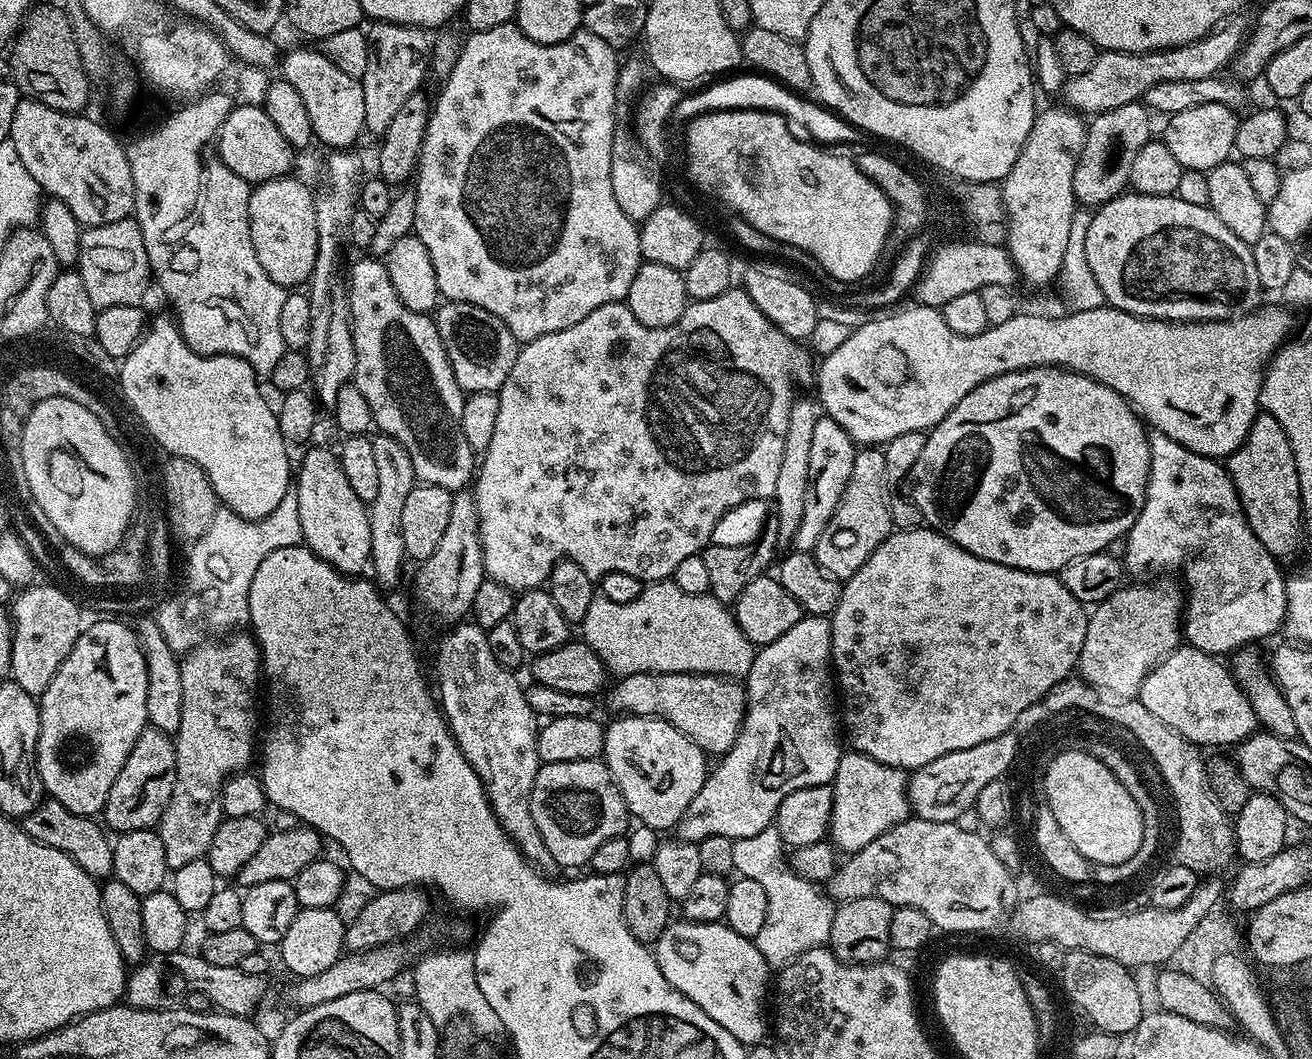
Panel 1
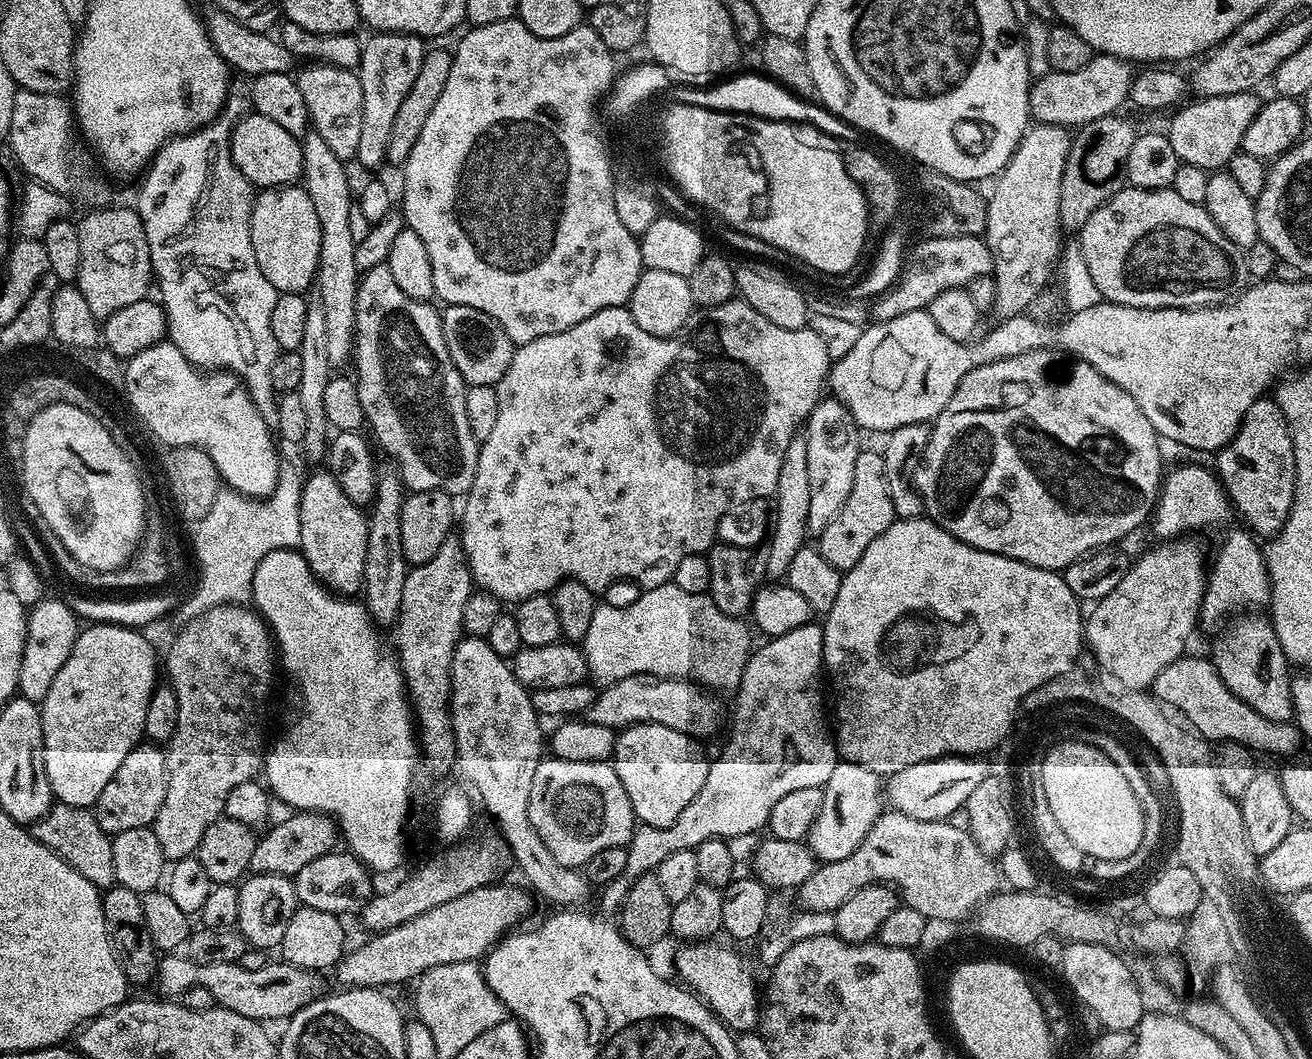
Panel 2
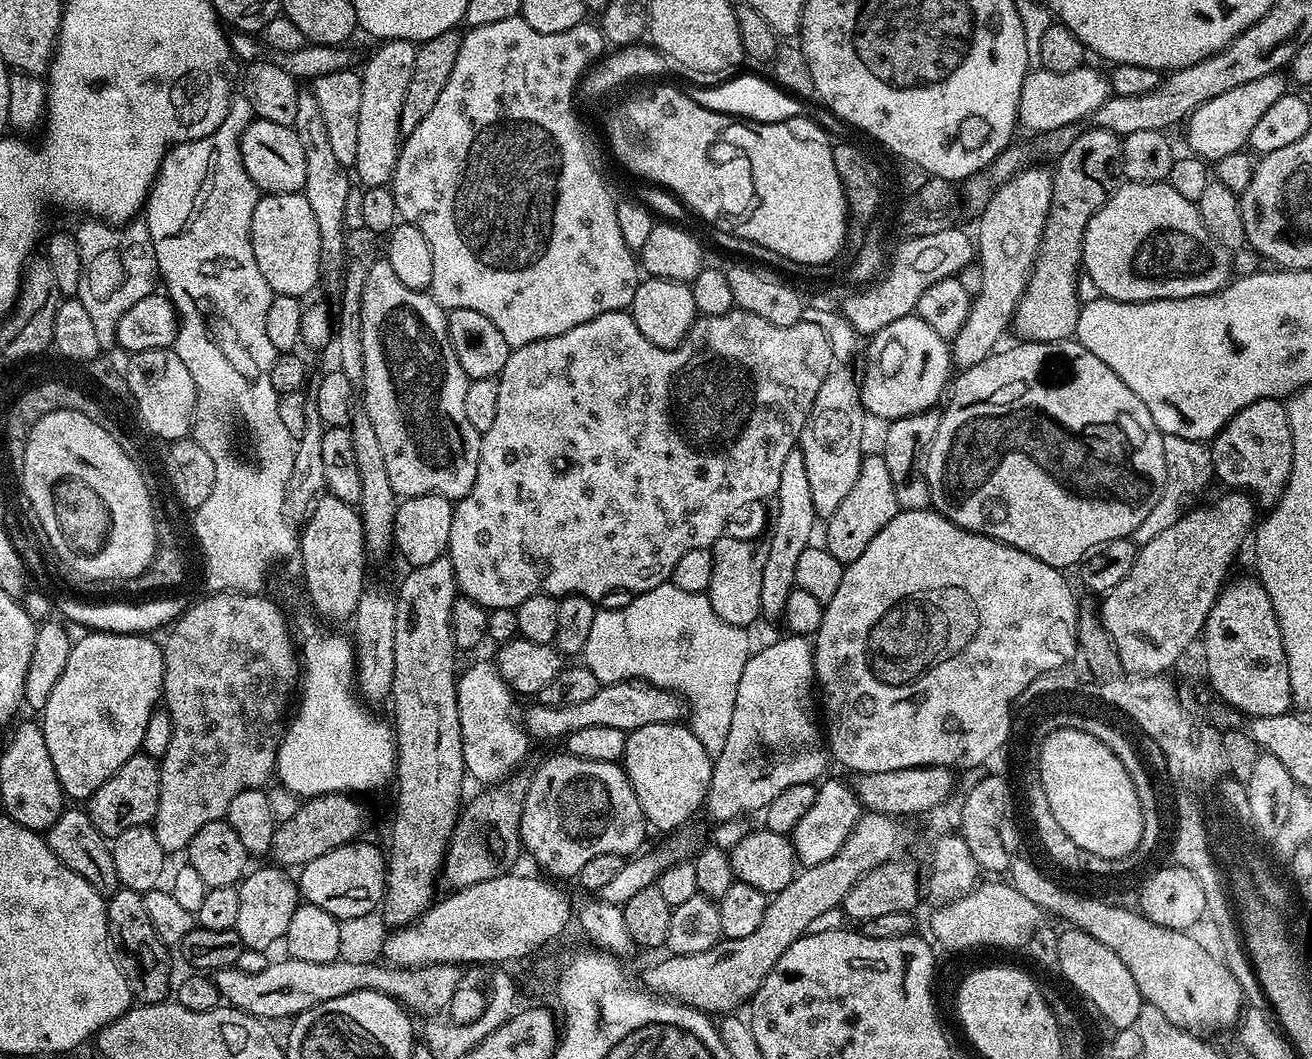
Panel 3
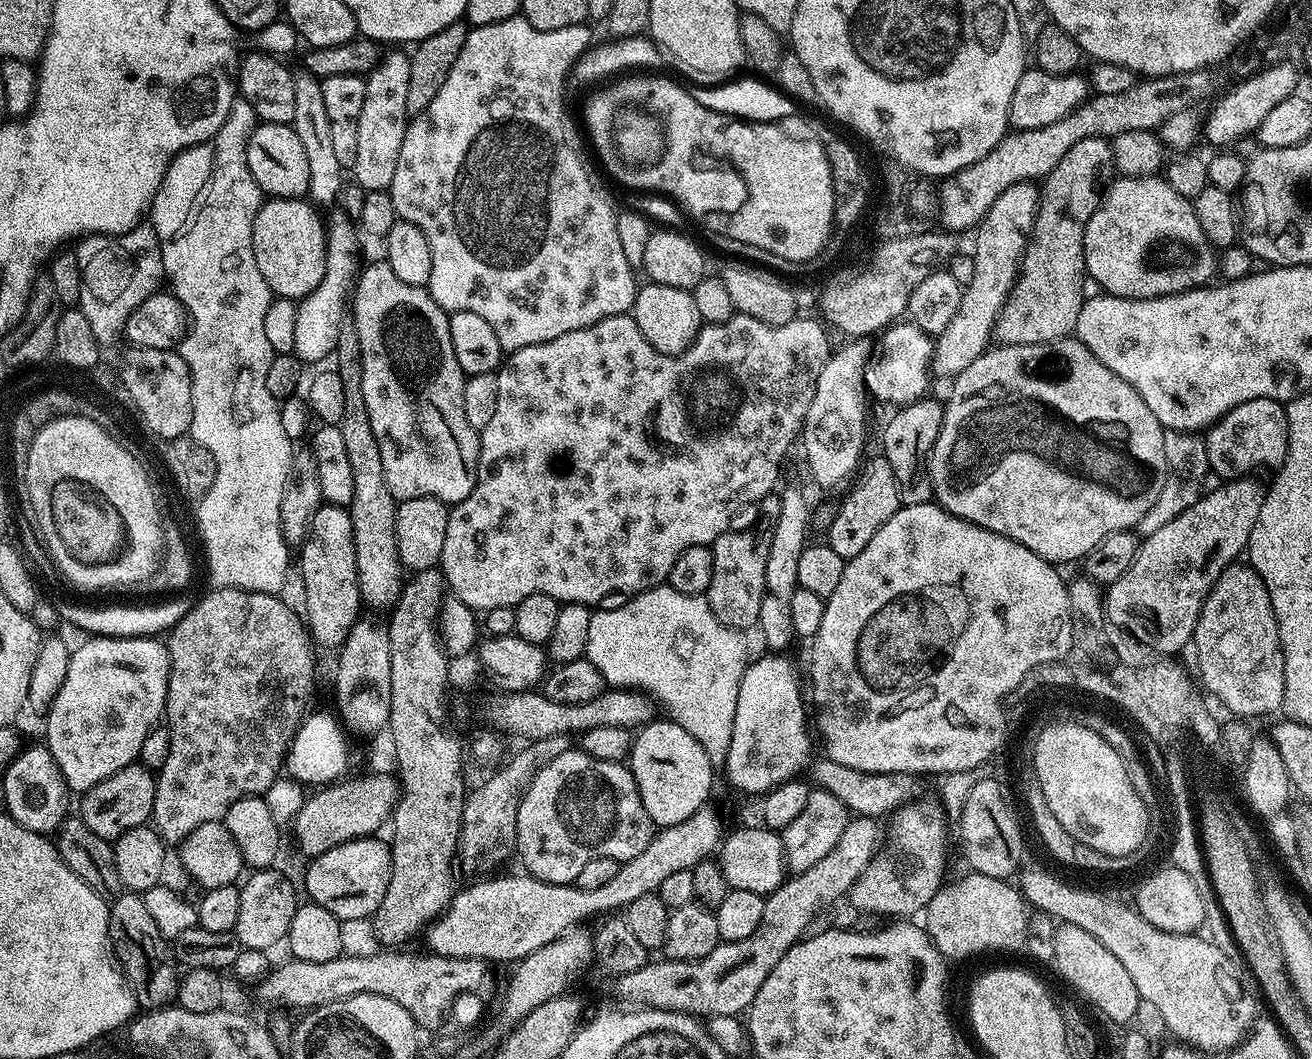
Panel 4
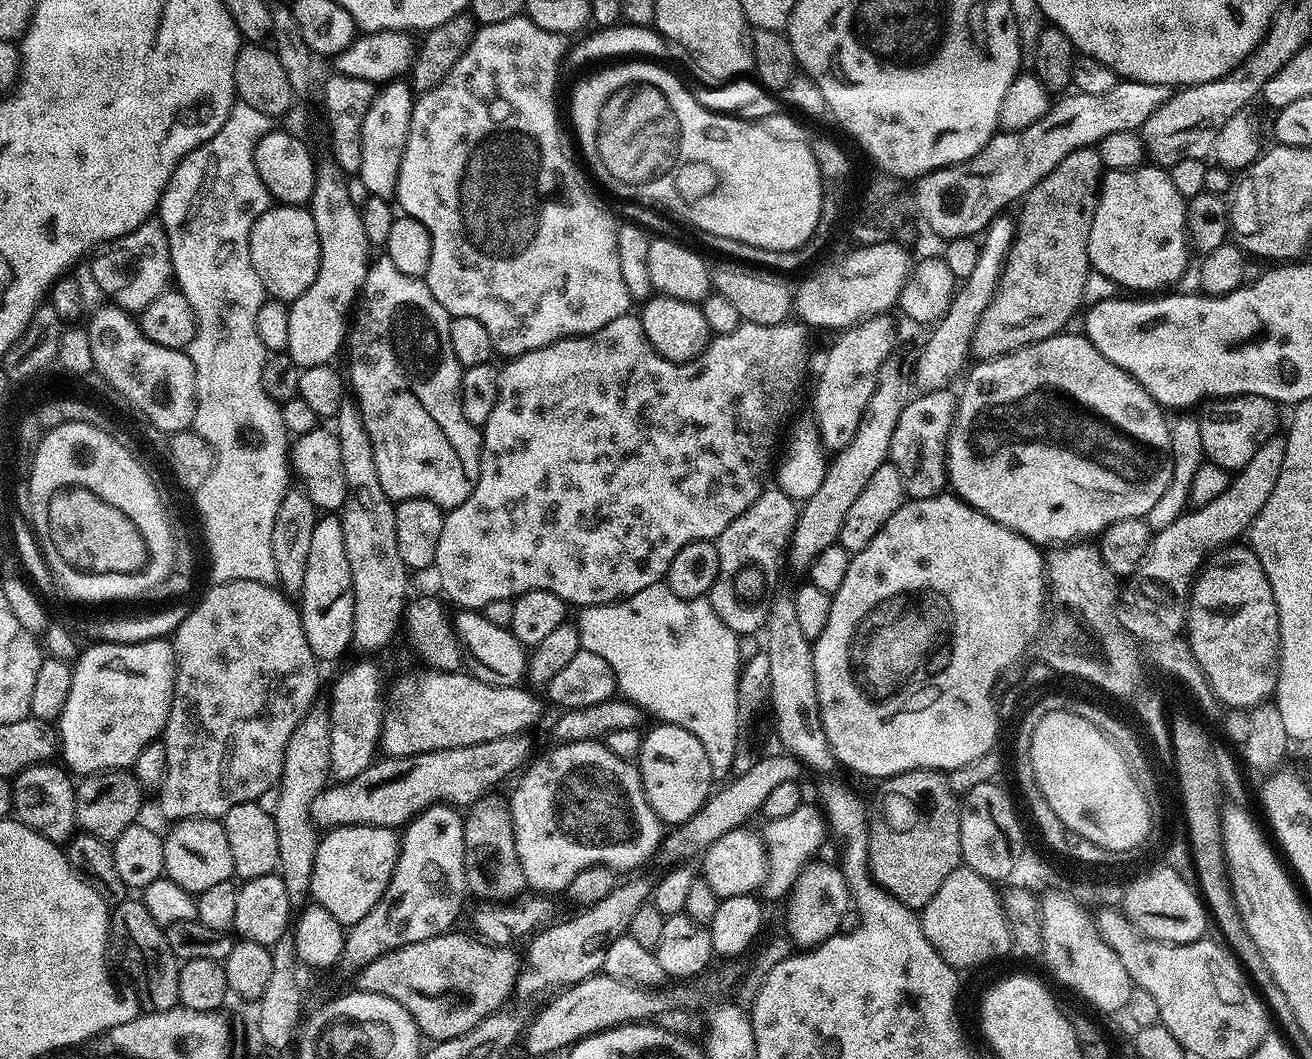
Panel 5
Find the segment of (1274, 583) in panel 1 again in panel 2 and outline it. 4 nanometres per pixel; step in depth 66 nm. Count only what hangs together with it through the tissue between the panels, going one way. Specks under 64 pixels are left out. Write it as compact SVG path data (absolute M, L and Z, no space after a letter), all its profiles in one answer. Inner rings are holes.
M1181 463L1162 480L1162 491L1156 501L1154 521L1160 538L1176 538L1181 534L1200 534L1203 528L1220 524L1230 513L1230 501L1215 471L1203 464ZM1243 531L1229 534L1228 541L1221 546L1220 553L1216 556L1216 561L1213 564L1211 561L1207 569L1204 601L1200 607L1200 624L1203 627L1219 629L1229 619L1227 616L1231 612L1244 614L1249 610L1260 610L1263 609L1260 608L1263 604L1265 607L1272 599L1272 584L1268 581L1261 545L1256 545L1257 537L1251 531Z

